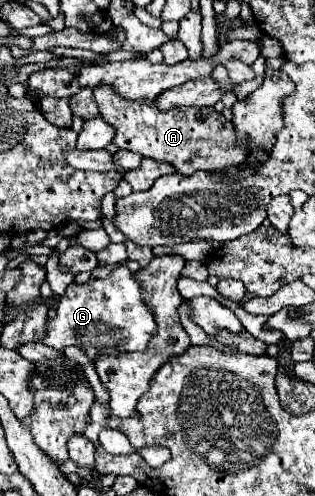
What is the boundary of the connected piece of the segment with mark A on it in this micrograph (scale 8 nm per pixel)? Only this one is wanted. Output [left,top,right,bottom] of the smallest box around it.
[95,89,249,175]

